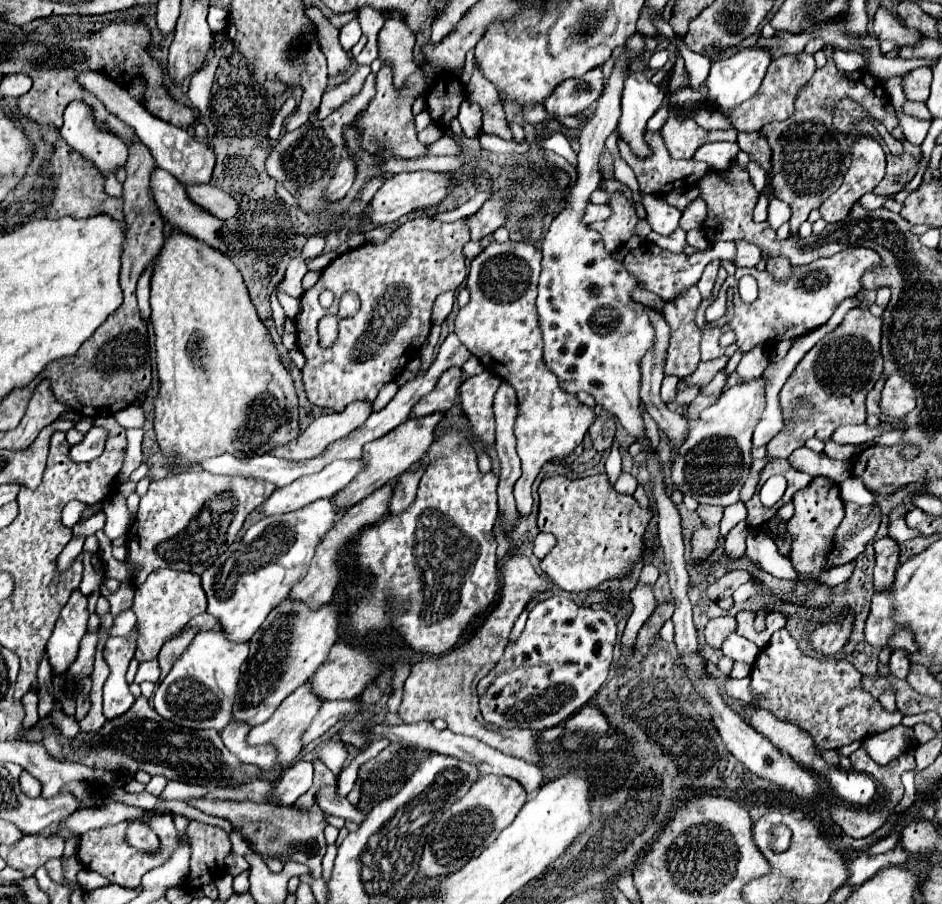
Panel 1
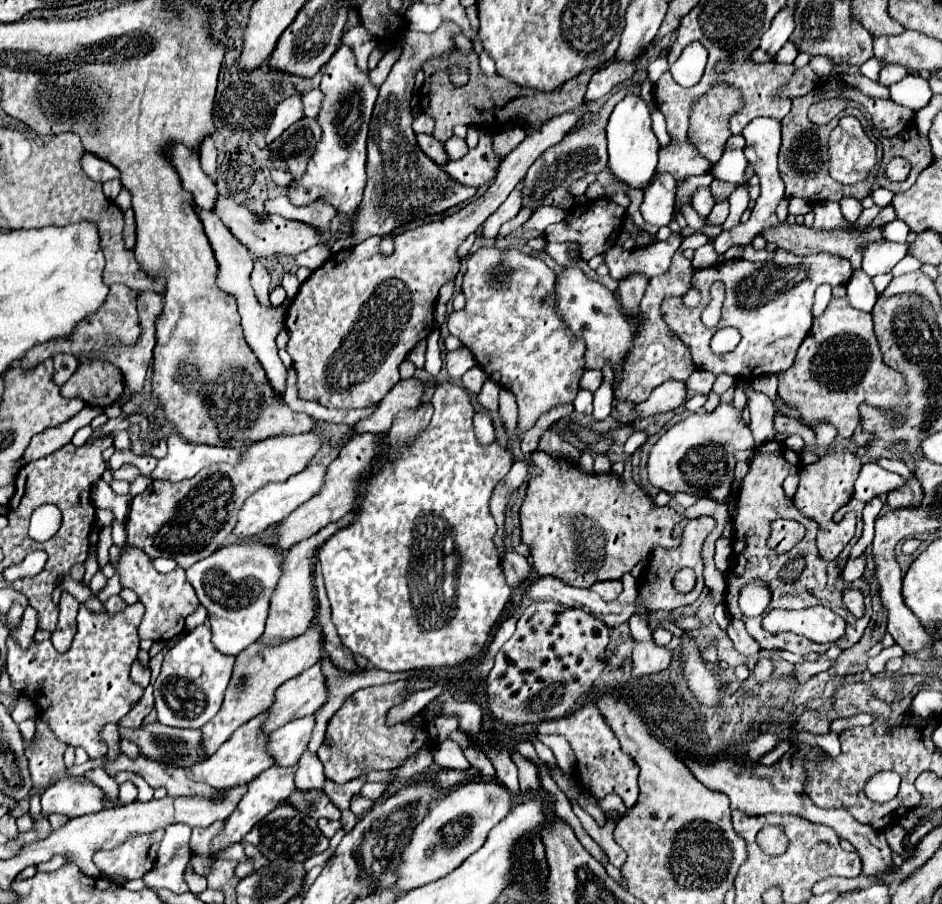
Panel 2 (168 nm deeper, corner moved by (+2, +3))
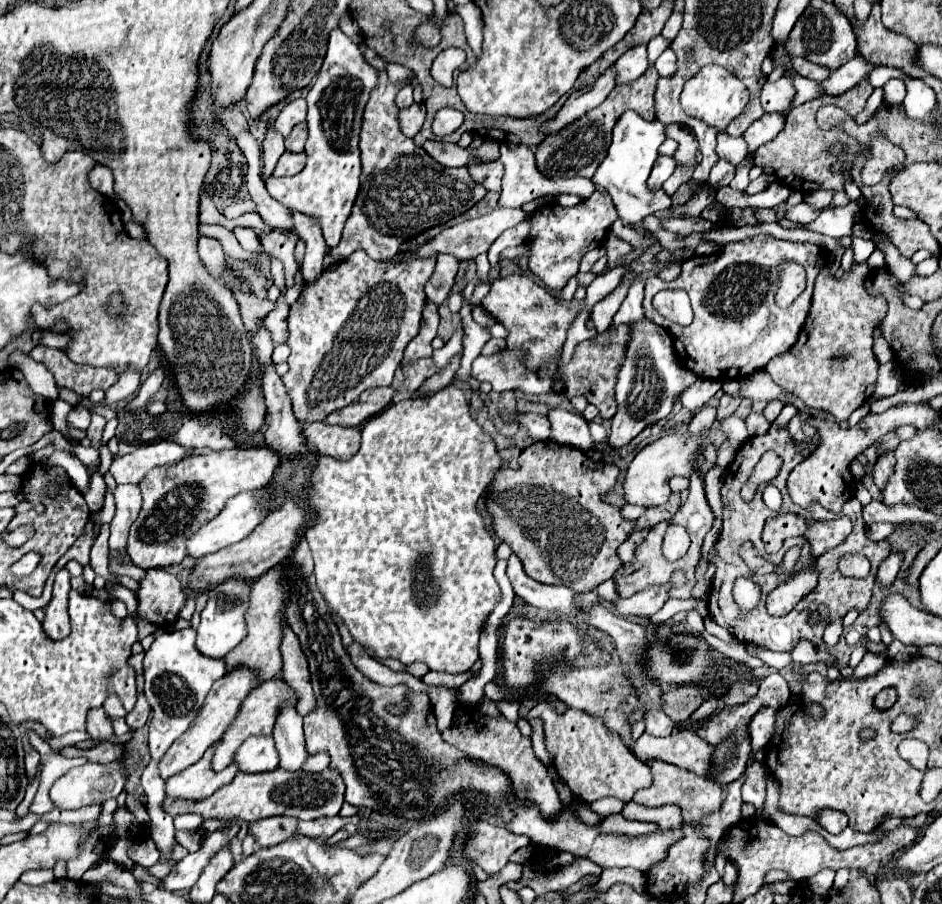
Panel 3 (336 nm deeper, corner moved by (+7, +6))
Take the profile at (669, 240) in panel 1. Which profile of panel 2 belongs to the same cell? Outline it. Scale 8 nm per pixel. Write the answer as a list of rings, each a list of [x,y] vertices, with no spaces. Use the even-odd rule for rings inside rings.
[[[706,173],[701,176],[691,176],[682,182],[682,184],[678,186],[676,192],[676,211],[679,211],[682,205],[690,204],[692,196],[698,187],[709,186],[713,179],[710,173]]]

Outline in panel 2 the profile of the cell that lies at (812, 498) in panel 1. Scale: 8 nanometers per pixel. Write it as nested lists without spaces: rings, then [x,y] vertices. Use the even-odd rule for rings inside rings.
[[[845,447],[829,449],[825,457],[821,457],[817,463],[801,467],[801,473],[799,473],[801,479],[799,479],[797,493],[793,495],[793,505],[807,519],[813,519],[820,527],[827,530],[827,523],[835,523],[833,513],[853,497],[853,485],[855,485],[855,479],[859,477],[861,465],[863,463]]]

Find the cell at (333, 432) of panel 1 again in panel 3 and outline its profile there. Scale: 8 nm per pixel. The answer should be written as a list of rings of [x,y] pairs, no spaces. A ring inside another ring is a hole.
[[[240,446],[234,450],[210,452],[210,454],[202,454],[202,456],[186,456],[182,462],[178,462],[174,466],[158,466],[158,470],[150,470],[150,474],[146,474],[146,478],[140,482],[144,504],[142,504],[142,510],[140,510],[136,522],[132,524],[130,536],[128,536],[128,554],[130,554],[132,562],[144,570],[180,564],[184,560],[186,540],[200,526],[204,526],[210,518],[214,518],[224,508],[226,500],[230,500],[234,494],[240,494],[242,490],[256,490],[256,488],[266,486],[274,476],[278,458],[280,456],[268,446],[260,446],[260,448],[242,448]]]

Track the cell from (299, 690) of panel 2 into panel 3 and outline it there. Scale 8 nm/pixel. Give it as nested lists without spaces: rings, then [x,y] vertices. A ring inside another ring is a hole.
[[[272,678],[272,680],[264,682],[262,686],[254,688],[254,690],[248,694],[248,698],[242,702],[242,708],[238,710],[234,722],[228,726],[226,734],[222,736],[220,744],[216,746],[214,756],[212,756],[212,770],[216,770],[216,772],[224,770],[224,768],[232,762],[232,756],[234,756],[236,748],[238,748],[246,738],[258,736],[258,734],[260,734],[260,736],[262,736],[262,734],[270,734],[272,728],[274,728],[274,720],[276,720],[276,714],[278,714],[278,706],[280,706],[282,702],[292,702],[292,704],[298,702],[296,692],[294,692],[284,680]]]

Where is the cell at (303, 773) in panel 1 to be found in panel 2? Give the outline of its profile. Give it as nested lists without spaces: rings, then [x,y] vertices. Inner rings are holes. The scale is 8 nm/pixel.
[[[273,765],[271,769],[263,771],[259,777],[255,777],[255,779],[251,781],[247,793],[243,795],[243,799],[239,801],[239,805],[235,807],[235,811],[231,813],[231,817],[225,821],[223,833],[213,839],[213,849],[215,849],[213,859],[215,859],[215,855],[217,855],[221,849],[225,849],[227,845],[239,843],[239,841],[243,839],[243,835],[247,835],[247,833],[251,831],[251,827],[253,827],[257,821],[261,821],[267,813],[271,813],[275,807],[283,805],[283,801],[295,791],[295,769],[297,769],[297,767],[299,767],[299,765],[291,765],[291,767]]]

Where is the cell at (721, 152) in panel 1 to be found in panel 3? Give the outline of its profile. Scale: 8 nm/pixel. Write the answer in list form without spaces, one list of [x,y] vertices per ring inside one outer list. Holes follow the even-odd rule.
[[[764,114],[758,122],[754,122],[746,132],[744,132],[744,140],[748,142],[748,150],[754,152],[758,150],[758,146],[774,140],[774,136],[778,136],[784,128],[786,116],[782,114]]]

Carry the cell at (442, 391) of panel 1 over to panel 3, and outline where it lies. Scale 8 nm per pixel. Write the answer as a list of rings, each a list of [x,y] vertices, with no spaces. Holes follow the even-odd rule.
[[[374,388],[374,390],[364,390],[362,396],[358,396],[358,402],[352,402],[350,406],[336,410],[334,414],[328,414],[324,422],[328,424],[338,424],[338,426],[360,426],[372,416],[376,416],[380,410],[384,410],[392,402],[394,390],[388,388]]]

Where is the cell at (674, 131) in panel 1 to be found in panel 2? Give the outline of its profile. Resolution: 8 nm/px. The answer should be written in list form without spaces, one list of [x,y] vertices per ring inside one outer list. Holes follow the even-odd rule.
[[[715,85],[711,91],[707,91],[703,97],[698,99],[691,115],[689,141],[695,145],[695,149],[701,157],[707,157],[707,161],[711,161],[711,163],[717,163],[721,159],[725,141],[731,137],[728,120],[733,113],[740,111],[743,103],[740,91],[729,85]]]

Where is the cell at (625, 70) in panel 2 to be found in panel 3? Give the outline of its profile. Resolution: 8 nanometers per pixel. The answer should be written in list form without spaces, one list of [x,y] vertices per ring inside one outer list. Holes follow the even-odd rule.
[[[646,44],[642,46],[634,46],[632,50],[628,50],[618,62],[616,62],[616,70],[618,70],[618,84],[626,84],[626,82],[634,82],[636,78],[640,78],[648,68],[648,50]]]

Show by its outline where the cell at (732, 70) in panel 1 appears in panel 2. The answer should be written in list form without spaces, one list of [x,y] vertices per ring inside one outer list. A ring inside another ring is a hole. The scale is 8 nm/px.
[[[789,5],[787,9],[781,9],[777,13],[777,19],[773,19],[771,27],[763,33],[759,47],[767,55],[775,55],[787,43],[791,31],[793,31],[793,5]]]

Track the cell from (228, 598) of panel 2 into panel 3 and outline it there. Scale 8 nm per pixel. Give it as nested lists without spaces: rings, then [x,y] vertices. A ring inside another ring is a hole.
[[[228,580],[218,586],[214,586],[208,592],[208,604],[202,610],[202,622],[198,626],[198,650],[204,656],[210,658],[224,658],[234,646],[238,646],[246,636],[246,622],[244,622],[244,610],[248,608],[250,598],[250,586],[246,580]]]

